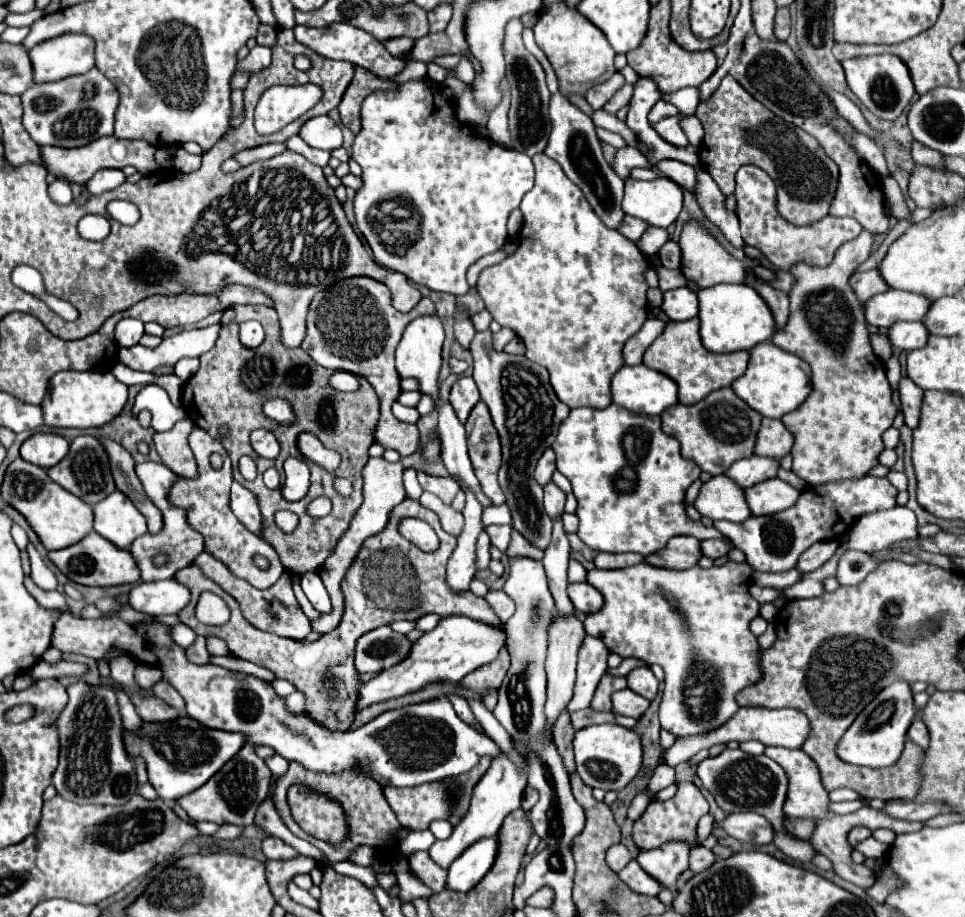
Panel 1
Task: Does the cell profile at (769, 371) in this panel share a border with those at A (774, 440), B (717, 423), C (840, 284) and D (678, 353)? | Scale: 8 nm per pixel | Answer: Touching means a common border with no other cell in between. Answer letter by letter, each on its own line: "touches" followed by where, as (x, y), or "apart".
A: touches (771, 418)
B: touches (746, 402)
C: touches (810, 370)
D: touches (744, 371)

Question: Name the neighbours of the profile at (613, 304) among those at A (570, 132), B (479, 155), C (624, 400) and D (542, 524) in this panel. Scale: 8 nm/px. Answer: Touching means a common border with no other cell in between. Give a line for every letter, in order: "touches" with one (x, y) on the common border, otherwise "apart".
A: touches (581, 191)
B: touches (533, 181)
C: touches (611, 382)
D: touches (548, 380)

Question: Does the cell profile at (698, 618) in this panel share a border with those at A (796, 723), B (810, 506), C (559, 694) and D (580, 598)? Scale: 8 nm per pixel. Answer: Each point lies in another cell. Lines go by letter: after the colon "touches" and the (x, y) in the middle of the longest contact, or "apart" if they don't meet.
A: touches (711, 730)
B: touches (750, 566)
C: touches (583, 626)
D: touches (602, 596)

